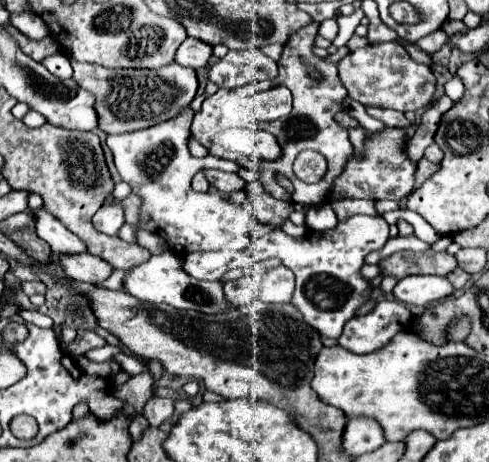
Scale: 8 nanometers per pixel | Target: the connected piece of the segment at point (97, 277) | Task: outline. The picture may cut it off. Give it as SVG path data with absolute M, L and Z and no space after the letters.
M91 253L69 255L69 259L57 259L57 261L65 267L67 277L71 277L75 281L101 283L113 273L113 267L107 261L103 261Z

